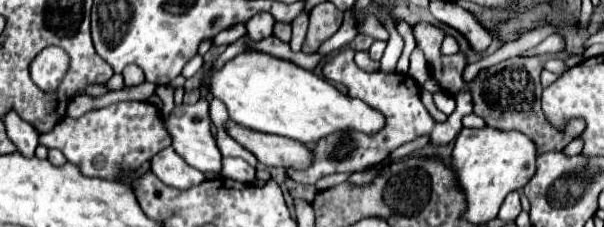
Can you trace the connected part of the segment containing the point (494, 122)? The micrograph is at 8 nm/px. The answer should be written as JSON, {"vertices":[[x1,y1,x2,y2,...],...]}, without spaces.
{"vertices":[[544,53,544,55,532,55,532,57,510,57,498,65,492,65,484,71,480,71,470,83,466,83,466,89,472,93,472,101,474,101,474,113,478,117,482,117,488,127,500,129,500,131,520,131,524,135,528,135,534,145,536,145,536,153,544,155,548,151,562,151,572,137,576,137,576,133,580,133,582,123,574,121,564,133,552,129,552,125,548,125,548,121,544,119,544,113,540,109,540,95,542,95,542,83,540,83,540,73,542,73,542,65,548,59,560,59,560,53]]}

